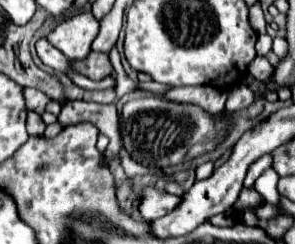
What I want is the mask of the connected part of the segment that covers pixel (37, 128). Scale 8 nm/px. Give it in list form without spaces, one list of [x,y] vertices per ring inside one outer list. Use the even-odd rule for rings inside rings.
[[[28,112],[26,128],[28,128],[28,134],[30,134],[30,136],[42,136],[42,134],[44,134],[44,128],[46,128],[46,124],[44,124],[42,118],[40,118],[38,114],[34,114],[34,112]]]

